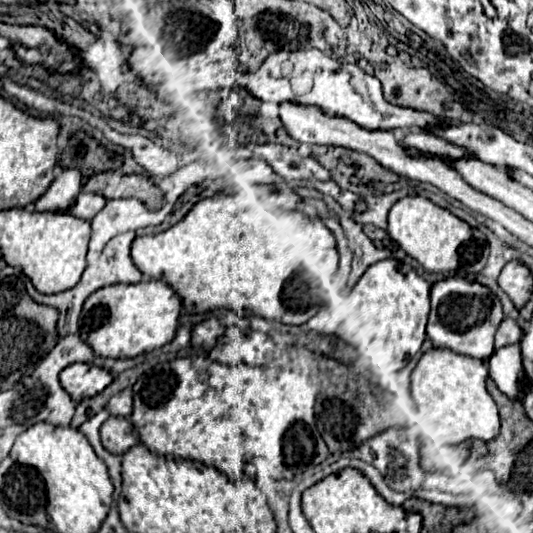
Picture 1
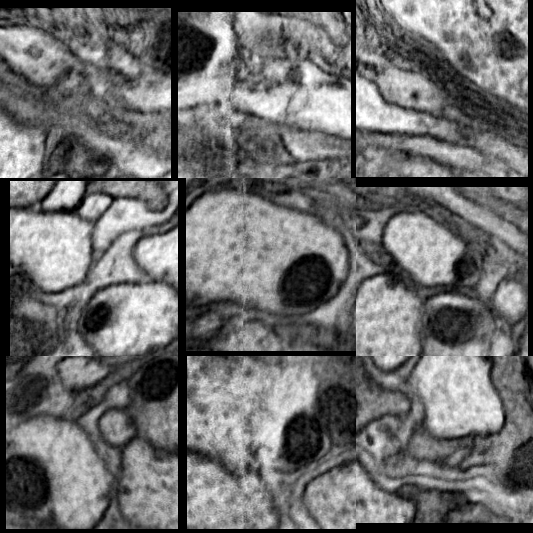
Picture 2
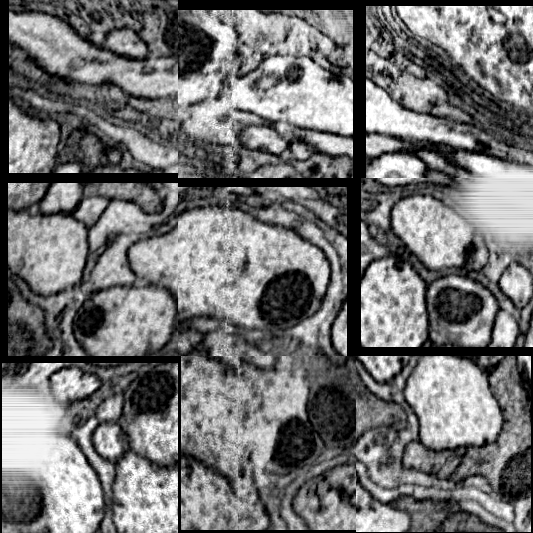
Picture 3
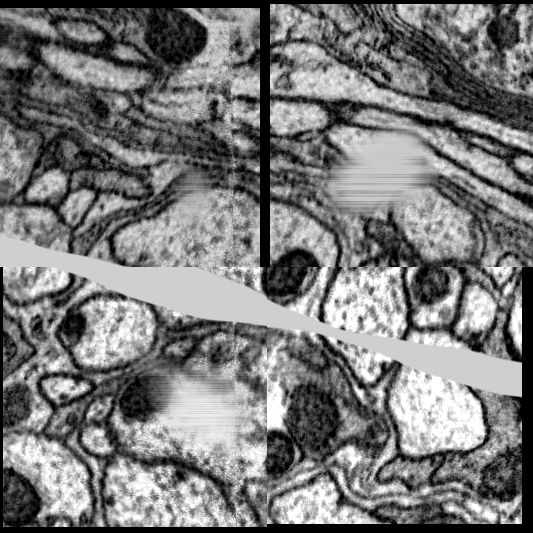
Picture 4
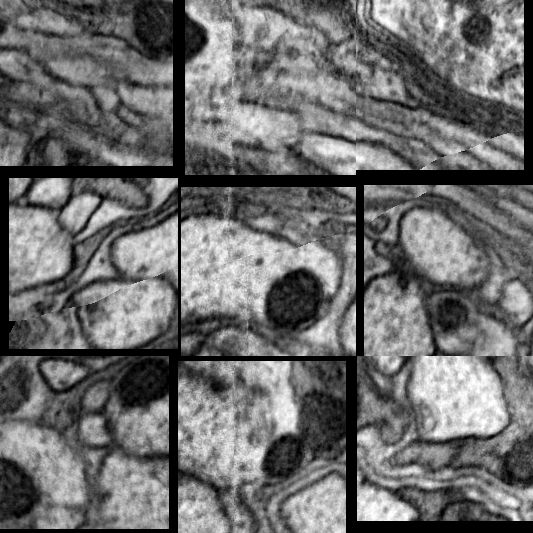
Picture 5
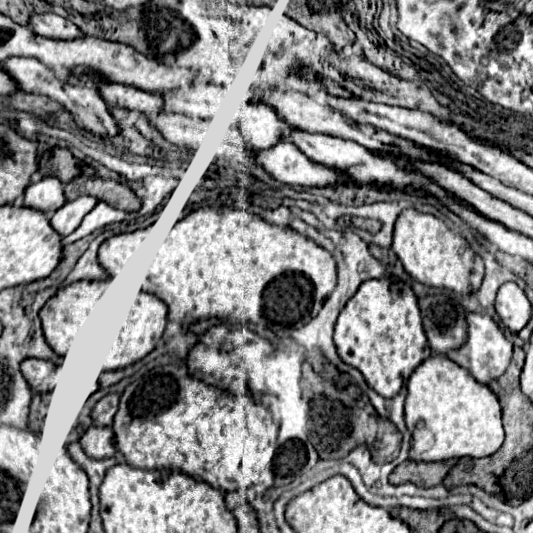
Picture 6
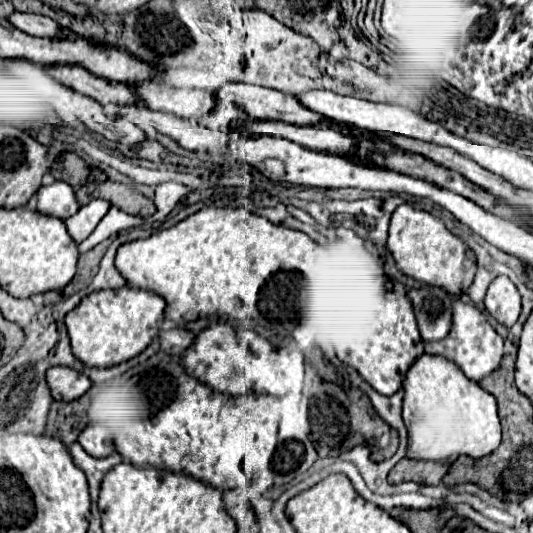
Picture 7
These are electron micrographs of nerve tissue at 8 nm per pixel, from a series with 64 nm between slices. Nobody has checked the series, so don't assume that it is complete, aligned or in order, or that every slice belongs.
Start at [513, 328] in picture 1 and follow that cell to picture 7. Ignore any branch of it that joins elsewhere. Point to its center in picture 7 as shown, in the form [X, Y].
[473, 345]

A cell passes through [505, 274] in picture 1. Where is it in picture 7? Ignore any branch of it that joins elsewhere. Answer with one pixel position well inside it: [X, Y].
[503, 302]

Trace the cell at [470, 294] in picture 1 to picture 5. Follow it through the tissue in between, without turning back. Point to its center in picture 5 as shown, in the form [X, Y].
[454, 316]

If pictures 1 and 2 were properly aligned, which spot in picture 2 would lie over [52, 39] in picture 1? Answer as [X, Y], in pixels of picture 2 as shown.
[42, 42]

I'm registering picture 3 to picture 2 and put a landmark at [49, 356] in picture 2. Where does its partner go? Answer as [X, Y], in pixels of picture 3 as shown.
[46, 367]

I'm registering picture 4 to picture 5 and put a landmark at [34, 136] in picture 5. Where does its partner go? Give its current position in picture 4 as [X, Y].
[45, 139]

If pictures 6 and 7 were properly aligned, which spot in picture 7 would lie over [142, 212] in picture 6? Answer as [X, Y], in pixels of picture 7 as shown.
[158, 215]

